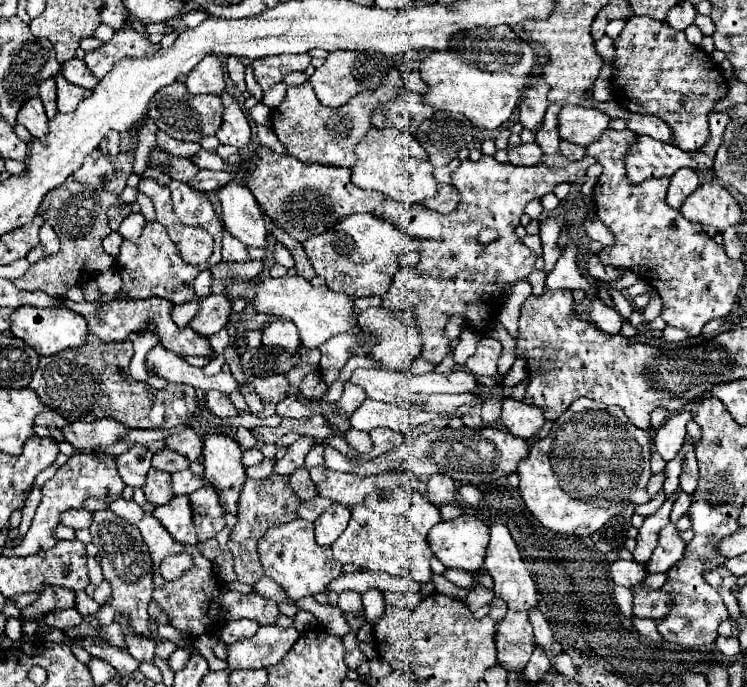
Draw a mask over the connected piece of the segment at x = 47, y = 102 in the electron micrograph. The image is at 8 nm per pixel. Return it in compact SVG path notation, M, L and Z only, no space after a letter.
M47 78L39 84L39 98L43 100L43 106L45 106L45 112L51 118L55 118L57 114L57 104L55 104L55 78Z

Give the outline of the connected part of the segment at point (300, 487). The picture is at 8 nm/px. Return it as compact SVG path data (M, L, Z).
M299 468L299 472L295 472L291 478L289 478L289 484L291 484L291 490L301 498L301 500L311 500L313 496L317 496L315 492L315 486L309 478L309 472L305 468Z

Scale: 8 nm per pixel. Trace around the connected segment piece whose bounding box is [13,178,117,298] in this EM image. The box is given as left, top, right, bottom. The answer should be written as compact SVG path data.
M67 178L63 186L47 192L37 214L43 216L43 220L55 230L61 250L55 256L41 258L25 272L25 276L13 280L15 288L41 290L53 298L63 298L69 286L81 286L93 280L99 272L109 270L115 262L109 258L109 254L105 254L101 242L111 234L111 228L107 228L107 208L113 206L115 200L115 194L89 184L79 184L73 178Z

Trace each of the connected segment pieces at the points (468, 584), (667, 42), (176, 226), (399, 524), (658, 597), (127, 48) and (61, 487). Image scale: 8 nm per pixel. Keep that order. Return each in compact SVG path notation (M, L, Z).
M447 568L443 576L445 576L449 582L453 582L455 586L459 586L459 588L473 588L473 584L475 584L475 574L473 574L473 572L467 572L467 570Z
M649 16L629 18L627 26L623 28L621 36L613 42L613 46L615 46L615 58L613 58L611 86L615 92L615 100L623 104L629 112L653 114L663 122L667 122L667 126L671 128L673 144L679 146L683 152L699 150L709 136L707 116L713 104L721 100L729 90L721 68L699 46L689 44L683 32L677 32L675 28L661 24L659 20L653 20Z
M143 178L139 182L139 190L151 198L157 210L157 222L165 226L169 232L169 238L179 248L179 254L189 264L201 264L203 260L209 260L213 252L213 238L203 230L195 226L185 226L179 222L173 206L171 206L171 194L169 188L159 186L153 178Z
M403 488L373 492L371 496L367 496L363 504L351 510L349 526L331 544L335 558L343 565L351 562L365 570L383 570L391 576L407 576L417 582L429 582L429 560L433 558L433 552L429 548L427 538L419 536L419 532L415 532L415 528L407 524L409 504L409 492L403 492Z
M635 584L631 586L631 592L633 592L633 616L661 622L669 614L669 604L673 596L667 594L665 590L651 590L643 588L641 584Z
M127 22L125 30L117 30L115 36L103 44L99 50L91 50L85 56L85 64L91 70L91 74L101 80L107 76L107 72L123 58L141 58L141 56L153 56L159 50L159 44L151 44L149 38L137 34L131 28L131 22Z
M77 452L73 454L61 468L57 468L55 476L51 480L45 482L45 486L41 488L41 504L35 512L33 518L33 544L39 544L41 538L41 550L53 548L55 546L55 538L53 538L53 530L59 526L59 516L65 510L71 508L81 508L83 500L89 496L95 498L111 498L117 500L121 496L121 480L119 474L115 470L115 458L101 454L101 456L93 456L87 452Z

